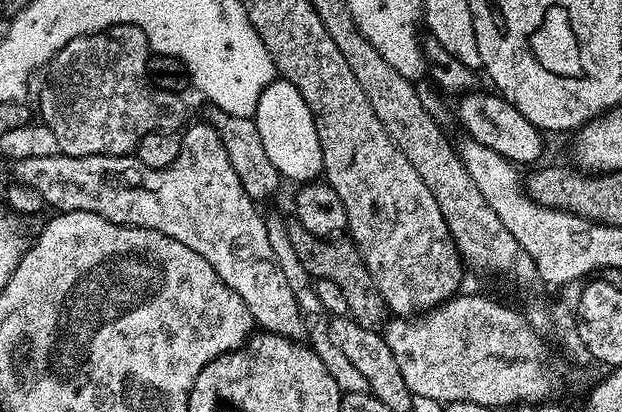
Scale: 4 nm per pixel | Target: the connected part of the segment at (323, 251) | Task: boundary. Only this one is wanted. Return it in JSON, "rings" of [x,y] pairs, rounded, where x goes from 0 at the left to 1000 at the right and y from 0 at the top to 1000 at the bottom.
{"rings":[[[461,541],[463,578],[468,580],[469,600],[476,607],[476,621],[487,638],[489,655],[498,663],[500,672],[511,680],[526,680],[537,684],[540,694],[547,694],[547,704],[553,714],[553,726],[559,731],[559,765],[579,791],[613,799],[624,777],[624,750],[617,723],[611,714],[611,704],[605,704],[605,694],[598,684],[598,665],[592,665],[588,641],[582,633],[582,619],[576,614],[576,602],[569,595],[569,585],[561,578],[537,578],[526,587],[523,580],[511,575],[508,568],[497,566],[482,541]]]}

